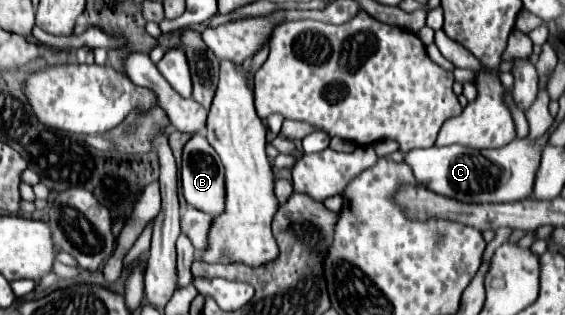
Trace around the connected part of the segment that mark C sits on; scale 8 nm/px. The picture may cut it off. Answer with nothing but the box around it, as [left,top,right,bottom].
[404,132,548,202]

